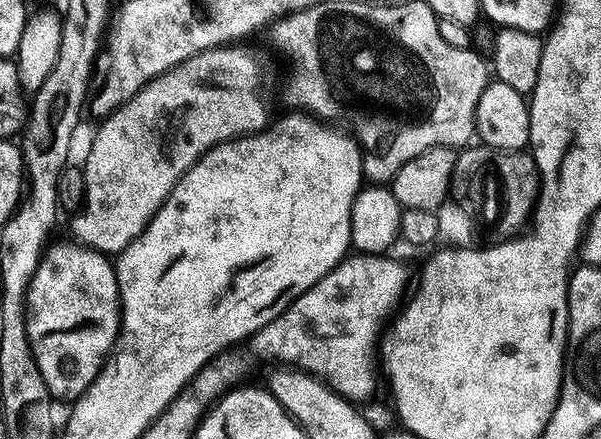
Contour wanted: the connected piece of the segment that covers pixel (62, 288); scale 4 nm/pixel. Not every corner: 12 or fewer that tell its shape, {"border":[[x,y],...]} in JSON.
{"border":[[49,247],[27,292],[48,393],[75,401],[120,335],[107,255]]}

